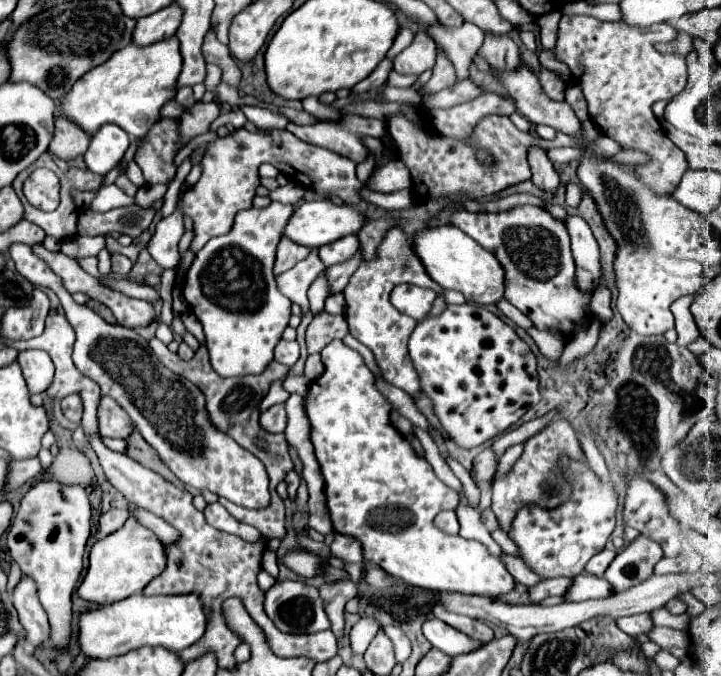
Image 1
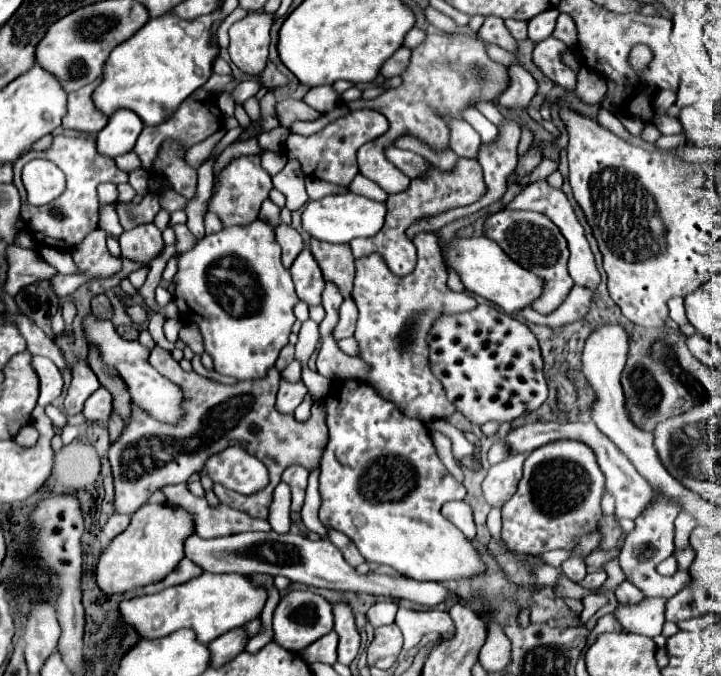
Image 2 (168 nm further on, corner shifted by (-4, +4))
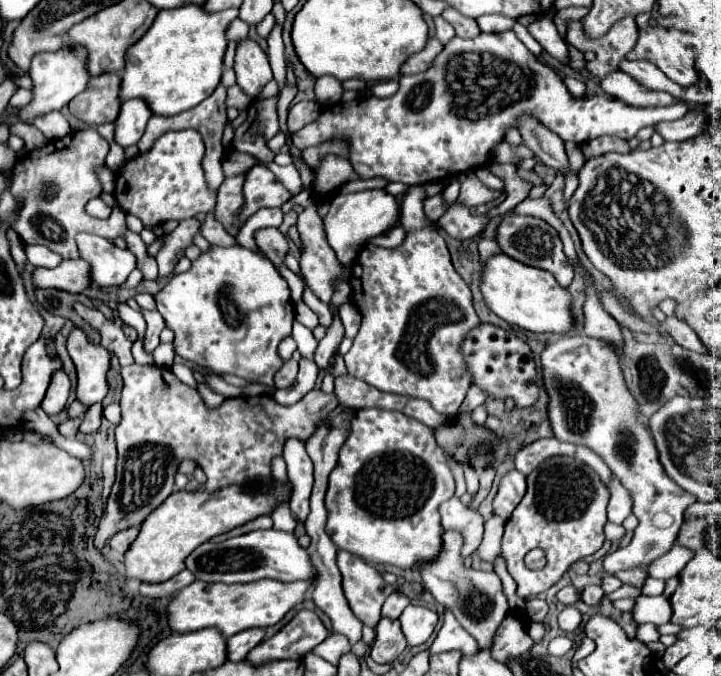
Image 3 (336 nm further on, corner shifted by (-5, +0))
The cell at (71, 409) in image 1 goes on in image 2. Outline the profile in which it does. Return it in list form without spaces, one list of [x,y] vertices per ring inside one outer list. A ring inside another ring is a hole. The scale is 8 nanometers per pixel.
[[[79,359],[71,369],[73,369],[73,381],[71,381],[71,387],[69,387],[67,399],[65,399],[67,417],[81,413],[83,403],[101,387],[97,375],[91,371],[91,367],[85,359]]]

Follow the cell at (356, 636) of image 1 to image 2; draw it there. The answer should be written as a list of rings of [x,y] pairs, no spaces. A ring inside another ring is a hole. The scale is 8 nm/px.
[[[391,599],[379,601],[367,611],[367,619],[369,619],[369,623],[373,627],[381,627],[381,625],[387,625],[387,623],[395,621],[397,609],[399,609],[399,605],[395,601],[391,601]]]

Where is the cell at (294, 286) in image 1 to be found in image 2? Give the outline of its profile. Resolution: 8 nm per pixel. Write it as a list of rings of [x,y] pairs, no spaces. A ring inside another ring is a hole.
[[[303,249],[291,265],[291,277],[295,283],[297,297],[307,305],[321,305],[321,293],[325,289],[323,273],[319,273],[319,265],[311,257],[309,249]]]

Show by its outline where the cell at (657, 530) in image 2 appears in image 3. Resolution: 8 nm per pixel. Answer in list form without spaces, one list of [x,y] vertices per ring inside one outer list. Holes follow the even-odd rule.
[[[586,335],[562,337],[544,349],[542,367],[544,385],[550,395],[548,413],[554,435],[560,441],[586,445],[596,451],[634,499],[634,515],[640,523],[634,529],[632,541],[604,559],[606,573],[614,575],[622,569],[634,567],[648,569],[674,547],[682,515],[692,503],[696,503],[696,497],[680,489],[664,473],[650,429],[642,425],[638,405],[624,385],[620,355],[612,345]]]

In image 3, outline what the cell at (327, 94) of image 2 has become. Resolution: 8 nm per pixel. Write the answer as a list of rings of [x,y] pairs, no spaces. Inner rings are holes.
[[[324,75],[320,79],[316,79],[316,103],[320,103],[322,107],[330,107],[334,103],[338,103],[342,99],[342,83],[330,75]]]

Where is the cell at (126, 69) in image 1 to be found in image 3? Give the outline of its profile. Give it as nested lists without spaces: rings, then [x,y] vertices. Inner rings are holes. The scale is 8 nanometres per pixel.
[[[197,5],[160,11],[152,29],[124,57],[120,101],[144,99],[154,115],[172,117],[210,97],[222,75],[222,57],[226,51],[224,29],[236,17],[238,9],[218,11],[211,17]]]

